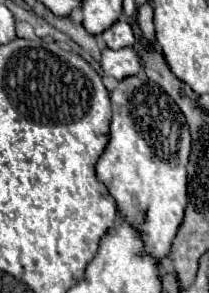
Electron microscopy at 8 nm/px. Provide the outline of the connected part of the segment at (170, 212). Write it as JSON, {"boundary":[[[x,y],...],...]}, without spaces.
{"boundary":[[[143,71],[119,81],[111,93],[111,137],[97,161],[97,179],[117,201],[119,217],[137,227],[145,255],[159,263],[169,257],[171,241],[187,207],[187,163],[191,135],[181,109]]]}

